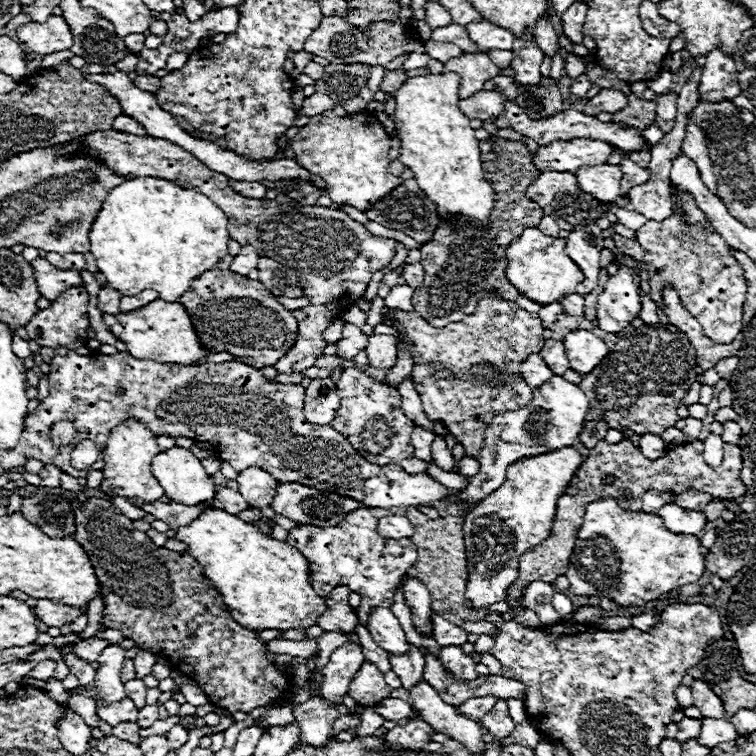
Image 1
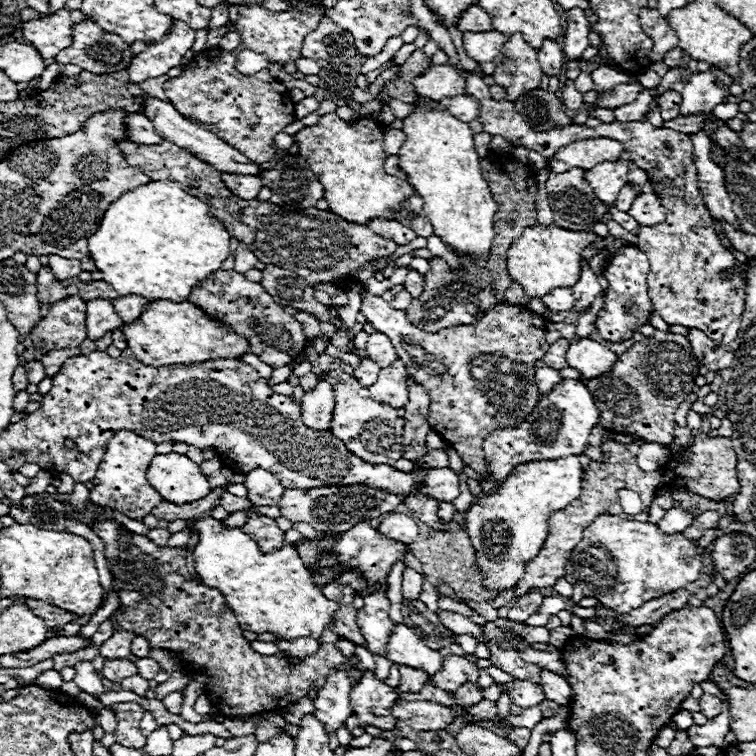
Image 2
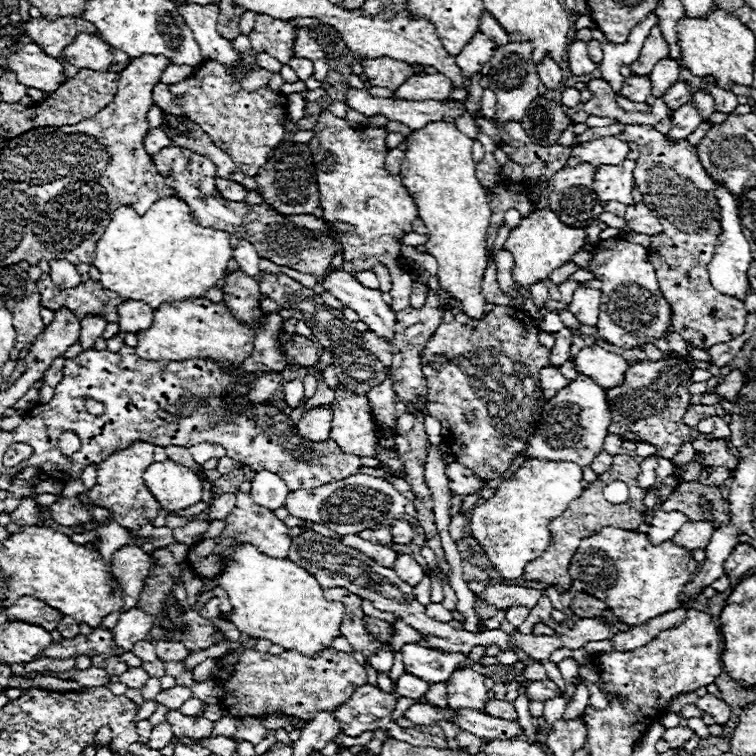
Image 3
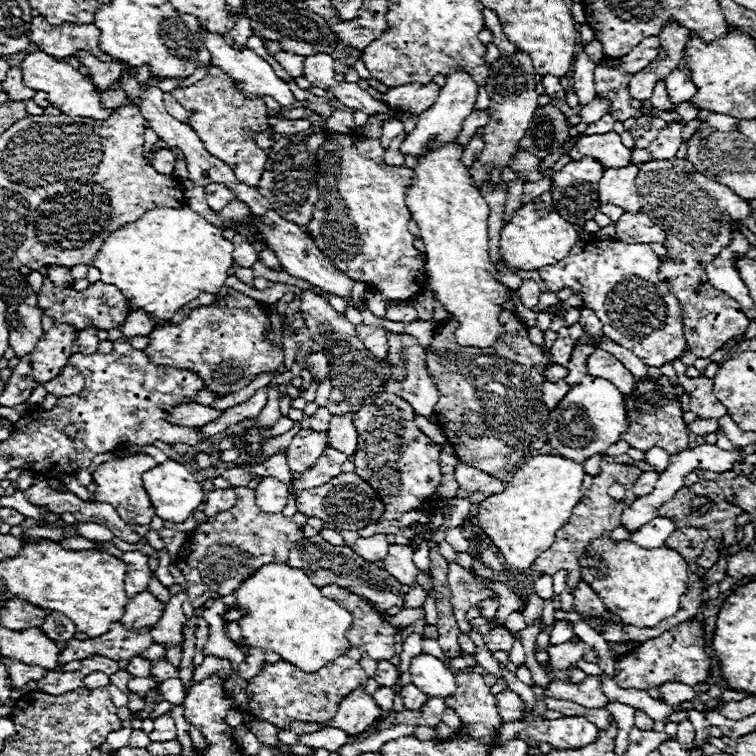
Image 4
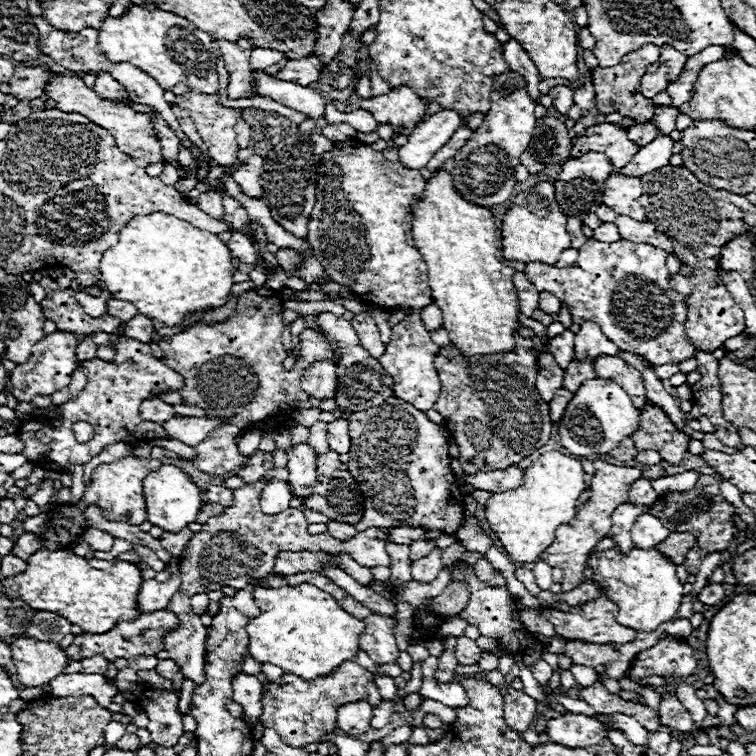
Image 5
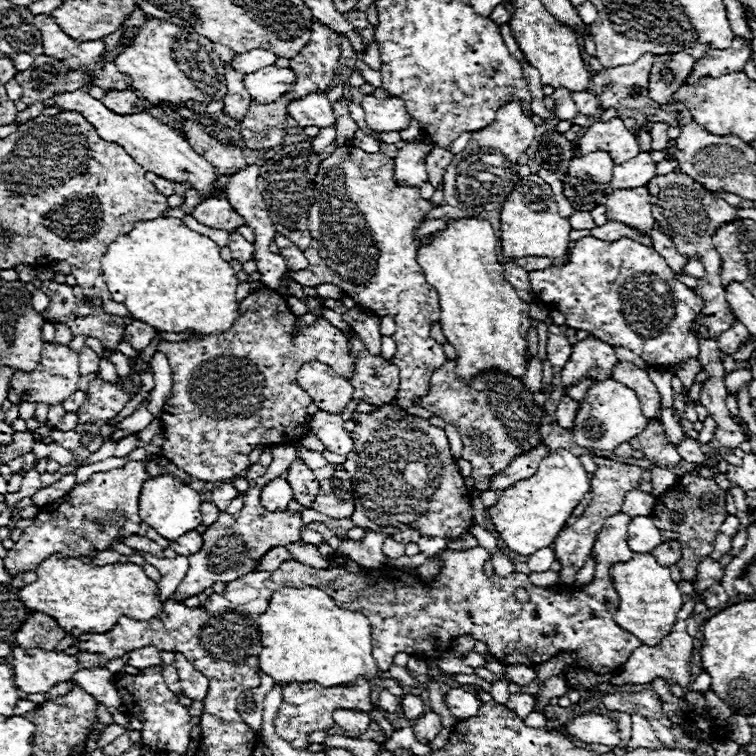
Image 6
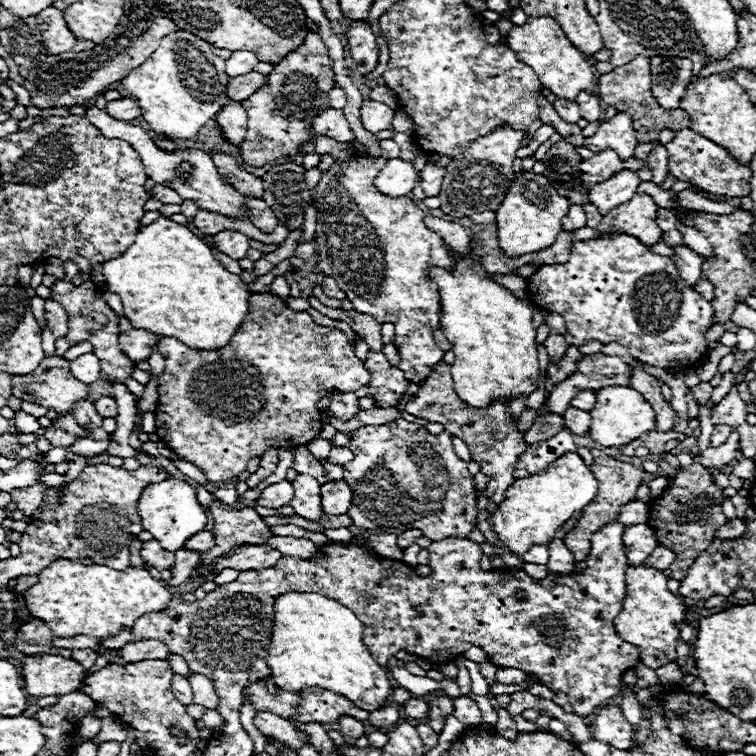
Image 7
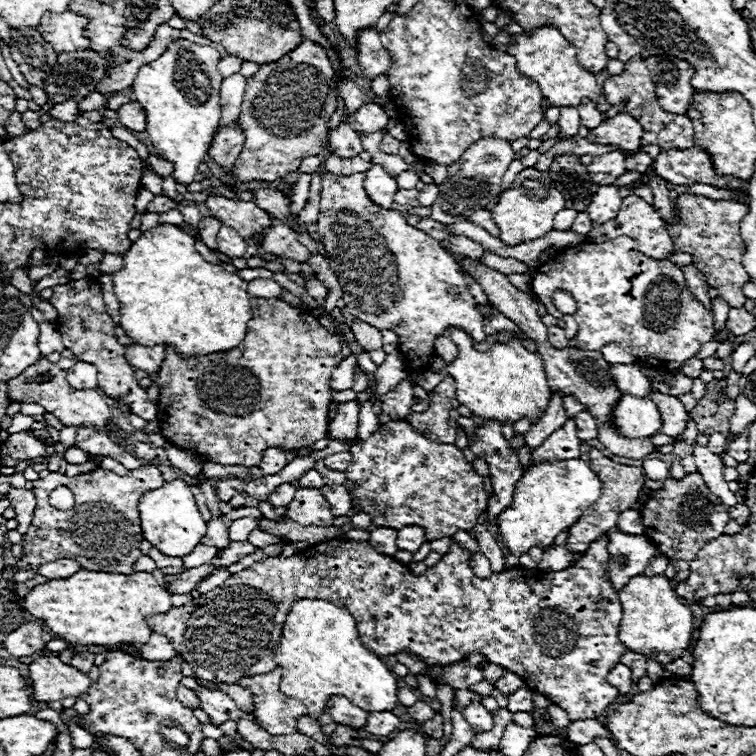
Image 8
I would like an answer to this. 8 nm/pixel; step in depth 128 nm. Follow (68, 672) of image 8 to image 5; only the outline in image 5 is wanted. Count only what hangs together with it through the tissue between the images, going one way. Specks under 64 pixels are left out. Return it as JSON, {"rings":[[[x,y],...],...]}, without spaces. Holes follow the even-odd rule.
{"rings":[[[16,636],[10,644],[18,682],[26,688],[42,688],[64,672],[70,658],[58,644]]]}

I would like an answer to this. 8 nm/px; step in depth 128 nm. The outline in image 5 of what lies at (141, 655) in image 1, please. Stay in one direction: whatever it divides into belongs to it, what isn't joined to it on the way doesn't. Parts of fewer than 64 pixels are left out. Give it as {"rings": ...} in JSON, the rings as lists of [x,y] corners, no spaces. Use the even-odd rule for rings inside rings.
{"rings":[[[160,660],[158,666],[156,666],[156,670],[158,670],[164,678],[168,678],[168,680],[176,678],[176,674],[178,674],[178,666],[176,666],[172,660]]]}

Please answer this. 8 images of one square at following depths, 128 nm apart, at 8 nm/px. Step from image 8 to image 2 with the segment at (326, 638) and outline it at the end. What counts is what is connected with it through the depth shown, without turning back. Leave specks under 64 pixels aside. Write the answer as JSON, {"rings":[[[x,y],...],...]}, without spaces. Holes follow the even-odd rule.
{"rings":[[[202,518],[194,520],[190,530],[198,530],[198,544],[192,552],[196,572],[206,586],[218,588],[228,608],[236,614],[242,630],[256,634],[272,632],[284,640],[310,636],[320,640],[322,632],[334,622],[338,604],[324,598],[322,588],[314,584],[312,572],[302,564],[298,552],[286,544],[272,554],[260,554],[258,544],[240,528],[224,528],[220,520]]]}

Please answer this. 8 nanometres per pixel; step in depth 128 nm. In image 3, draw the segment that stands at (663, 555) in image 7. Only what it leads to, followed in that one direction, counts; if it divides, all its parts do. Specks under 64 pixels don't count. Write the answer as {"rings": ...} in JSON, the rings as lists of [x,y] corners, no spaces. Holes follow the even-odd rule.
{"rings":[[[686,522],[672,540],[676,540],[678,546],[684,546],[688,552],[704,550],[712,538],[712,532],[716,528],[710,522]]]}

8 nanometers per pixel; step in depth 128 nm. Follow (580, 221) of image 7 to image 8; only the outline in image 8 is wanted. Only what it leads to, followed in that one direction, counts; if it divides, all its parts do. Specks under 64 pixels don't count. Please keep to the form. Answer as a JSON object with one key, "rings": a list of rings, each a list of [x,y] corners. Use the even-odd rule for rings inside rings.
{"rings":[[[564,208],[560,214],[556,214],[556,218],[554,218],[554,228],[556,230],[568,230],[568,226],[574,222],[574,218],[576,218],[576,210],[574,208]]]}

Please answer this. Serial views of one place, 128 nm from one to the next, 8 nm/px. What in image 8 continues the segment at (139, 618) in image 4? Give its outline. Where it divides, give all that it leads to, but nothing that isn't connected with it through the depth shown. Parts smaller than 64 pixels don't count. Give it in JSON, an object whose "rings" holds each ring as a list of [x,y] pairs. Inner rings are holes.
{"rings":[[[200,544],[192,550],[192,554],[184,556],[182,558],[182,564],[186,570],[190,568],[196,568],[196,566],[202,566],[204,562],[210,562],[214,556],[218,554],[218,548],[216,546],[206,546],[206,544]]]}

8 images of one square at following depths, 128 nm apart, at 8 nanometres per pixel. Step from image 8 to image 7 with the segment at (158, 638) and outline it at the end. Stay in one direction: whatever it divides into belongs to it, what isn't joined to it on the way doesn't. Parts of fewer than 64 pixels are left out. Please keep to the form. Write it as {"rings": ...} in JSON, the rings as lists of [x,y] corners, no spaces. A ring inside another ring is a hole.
{"rings":[[[140,640],[140,642],[130,642],[128,646],[124,646],[118,656],[124,658],[126,662],[140,662],[146,658],[152,660],[166,660],[170,654],[168,646],[164,646],[160,640]]]}

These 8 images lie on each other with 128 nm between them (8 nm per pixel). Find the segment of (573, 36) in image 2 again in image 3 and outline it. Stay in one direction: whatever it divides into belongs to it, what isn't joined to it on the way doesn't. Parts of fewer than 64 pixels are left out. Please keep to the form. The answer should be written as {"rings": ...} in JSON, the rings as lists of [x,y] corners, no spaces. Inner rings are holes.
{"rings":[[[574,40],[568,48],[568,68],[574,76],[588,76],[596,68],[596,64],[588,58],[586,42]]]}

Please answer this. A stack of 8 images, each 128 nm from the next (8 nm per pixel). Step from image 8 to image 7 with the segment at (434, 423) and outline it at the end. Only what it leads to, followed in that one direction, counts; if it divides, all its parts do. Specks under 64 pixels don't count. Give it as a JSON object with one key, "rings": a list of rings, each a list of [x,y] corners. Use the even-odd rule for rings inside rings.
{"rings":[[[438,362],[430,376],[426,378],[424,386],[416,392],[416,398],[406,404],[408,414],[424,418],[428,422],[438,422],[444,426],[444,432],[462,438],[468,448],[472,458],[480,464],[482,472],[488,476],[488,486],[486,486],[486,496],[494,502],[500,504],[506,498],[508,486],[512,486],[514,478],[514,466],[518,456],[526,450],[524,436],[518,432],[516,422],[510,420],[510,410],[506,404],[494,402],[488,408],[470,408],[466,406],[460,396],[454,392],[452,386],[452,374],[450,374],[450,364]]]}

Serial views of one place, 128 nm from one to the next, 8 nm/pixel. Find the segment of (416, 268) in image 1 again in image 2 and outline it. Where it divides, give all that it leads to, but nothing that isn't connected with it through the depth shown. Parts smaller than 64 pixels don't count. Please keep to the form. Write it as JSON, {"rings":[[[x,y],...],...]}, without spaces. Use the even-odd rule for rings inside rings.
{"rings":[[[410,270],[408,276],[406,276],[406,290],[410,292],[412,298],[418,298],[422,294],[422,288],[424,288],[424,276],[418,274],[416,270]]]}

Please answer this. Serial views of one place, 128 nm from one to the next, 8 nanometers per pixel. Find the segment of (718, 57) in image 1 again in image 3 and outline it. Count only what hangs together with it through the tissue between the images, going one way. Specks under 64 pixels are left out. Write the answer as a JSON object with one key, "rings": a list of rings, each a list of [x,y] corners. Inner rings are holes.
{"rings":[[[692,102],[680,106],[674,114],[672,114],[672,128],[666,132],[670,142],[678,142],[680,138],[686,138],[688,134],[692,134],[696,130],[696,126],[702,122],[702,116],[696,112],[696,108],[692,106]]]}

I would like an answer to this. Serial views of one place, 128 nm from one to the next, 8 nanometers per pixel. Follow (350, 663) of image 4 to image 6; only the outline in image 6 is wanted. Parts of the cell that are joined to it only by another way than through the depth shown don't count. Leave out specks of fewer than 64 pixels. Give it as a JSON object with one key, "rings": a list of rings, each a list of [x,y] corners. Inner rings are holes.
{"rings":[[[360,680],[356,686],[334,686],[334,688],[322,688],[316,682],[290,682],[284,686],[284,698],[280,704],[280,710],[274,718],[274,728],[280,738],[290,742],[294,748],[306,750],[308,744],[308,734],[316,730],[328,730],[334,726],[332,714],[334,710],[344,708],[344,710],[360,710],[360,712],[370,712],[374,706],[370,702],[370,684],[366,680]]]}

